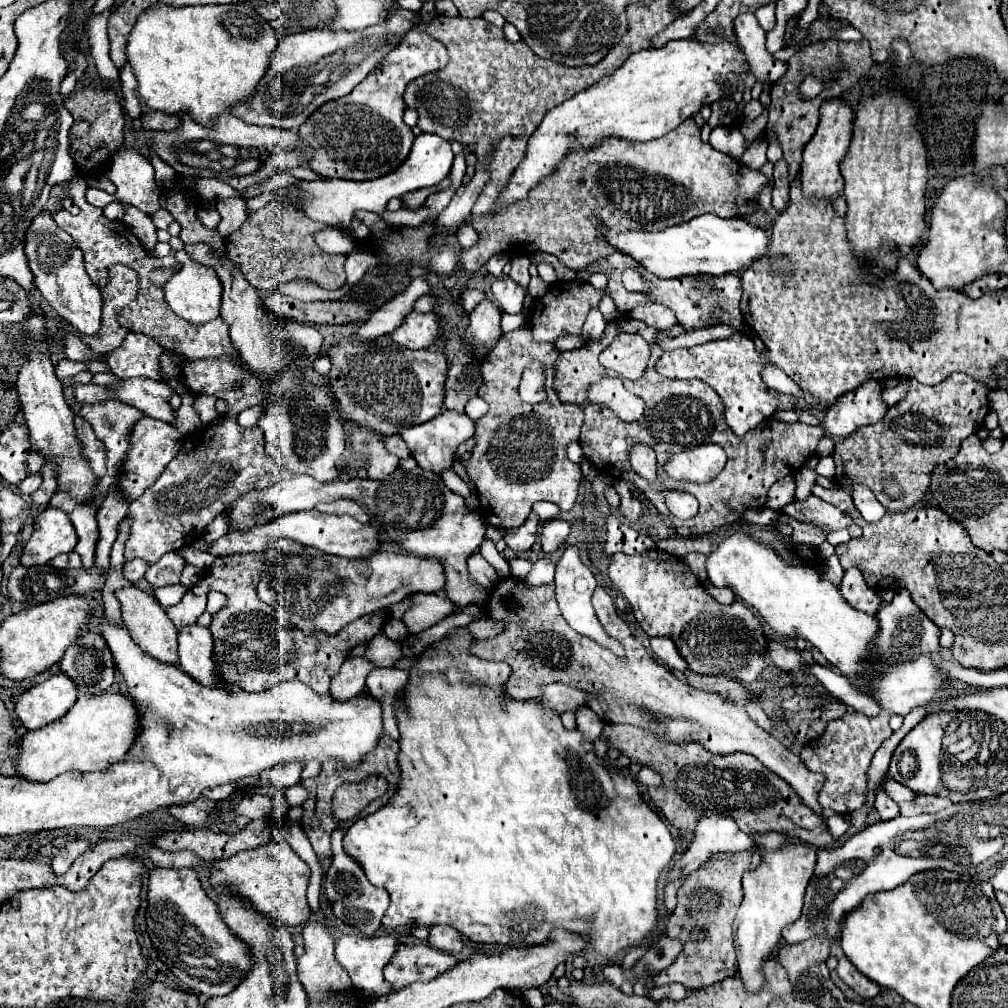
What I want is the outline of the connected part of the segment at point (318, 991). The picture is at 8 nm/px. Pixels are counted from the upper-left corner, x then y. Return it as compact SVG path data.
M310 920L304 926L304 956L298 958L298 968L300 968L300 982L308 994L308 998L312 1000L322 1000L322 996L326 994L338 994L338 992L346 992L346 988L350 988L350 978L348 972L336 962L334 956L334 936L326 930L326 926L322 924L322 920Z

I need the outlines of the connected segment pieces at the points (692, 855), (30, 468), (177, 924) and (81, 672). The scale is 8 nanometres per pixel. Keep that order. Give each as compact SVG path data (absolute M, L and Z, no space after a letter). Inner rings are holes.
M704 816L694 828L694 838L682 858L668 874L668 882L680 876L688 876L698 870L710 856L720 852L740 852L756 846L752 838L740 832L738 824L730 816Z
M32 448L28 454L28 460L26 460L26 472L36 474L36 472L40 472L42 466L44 466L44 456Z
M154 868L148 874L146 900L146 932L164 964L180 982L208 998L226 996L242 982L246 968L250 968L248 948L222 924L216 902L204 892L194 868Z
M86 632L66 648L60 670L74 680L80 694L96 696L106 692L114 682L114 660L108 644L96 632Z

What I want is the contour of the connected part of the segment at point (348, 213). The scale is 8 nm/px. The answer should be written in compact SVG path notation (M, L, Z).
M422 132L414 140L410 156L394 172L388 172L388 176L380 176L378 180L366 180L366 182L334 180L334 178L326 178L326 180L320 178L320 180L312 180L312 182L302 180L290 188L284 188L280 194L280 200L284 200L284 202L292 200L292 204L296 202L296 206L316 222L322 222L326 226L334 226L340 230L348 230L350 220L356 210L368 210L368 212L382 214L390 198L402 198L404 194L412 192L412 190L432 188L434 184L438 184L440 180L446 178L446 174L452 168L452 160L454 160L454 154L452 154L448 140Z

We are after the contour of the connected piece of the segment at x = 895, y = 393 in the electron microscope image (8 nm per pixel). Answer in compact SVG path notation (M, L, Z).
M900 380L893 388L882 387L882 398L884 403L891 407L904 398L908 392L909 384L907 380Z

